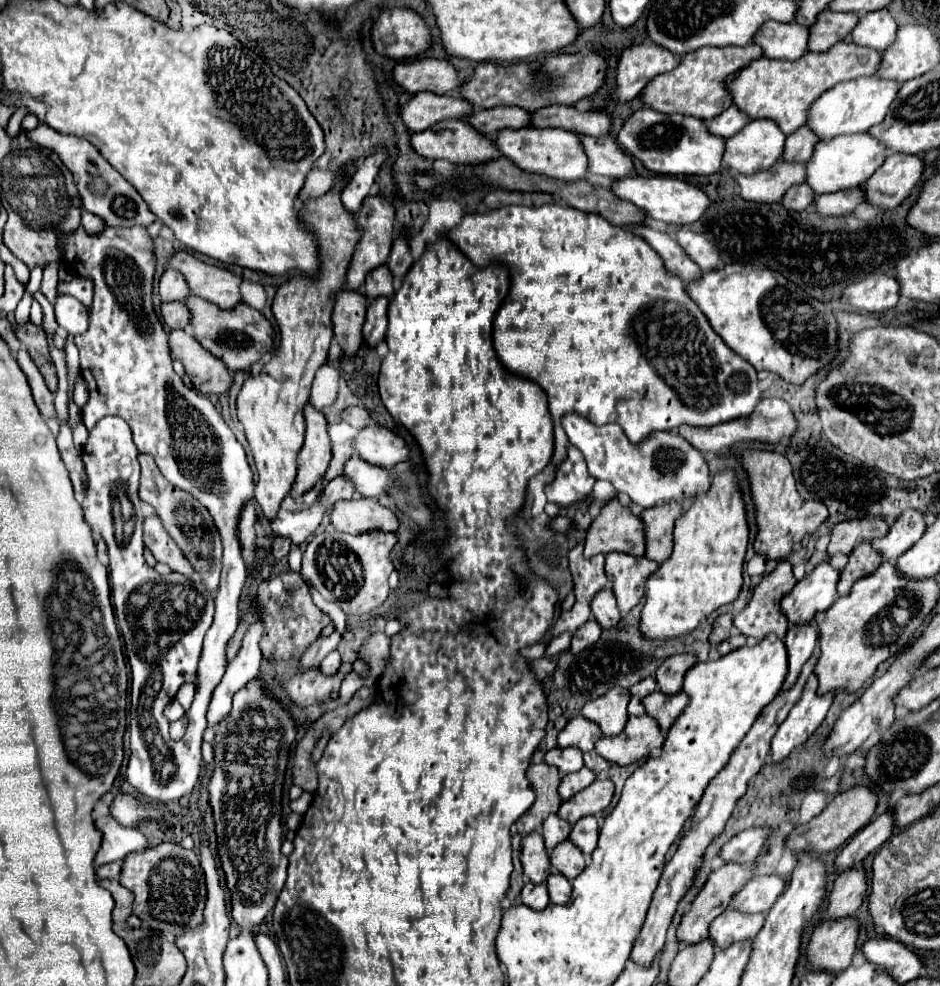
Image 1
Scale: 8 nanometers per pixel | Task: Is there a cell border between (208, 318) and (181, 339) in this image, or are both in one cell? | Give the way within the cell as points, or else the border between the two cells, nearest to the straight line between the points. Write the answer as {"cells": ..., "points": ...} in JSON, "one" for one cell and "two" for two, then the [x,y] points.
{"cells":"two","points":[[189,329],[193,334],[193,338],[196,338],[196,341],[204,349],[210,351],[212,355],[215,355],[224,363],[229,372],[232,373]]}

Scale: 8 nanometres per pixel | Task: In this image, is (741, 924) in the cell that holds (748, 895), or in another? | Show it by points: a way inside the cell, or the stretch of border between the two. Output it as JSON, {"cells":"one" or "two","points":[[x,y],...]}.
{"cells":"two","points":[[727,910],[736,910],[739,911],[741,914],[746,915],[753,915],[761,912],[766,913]]}

